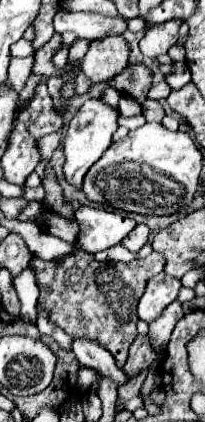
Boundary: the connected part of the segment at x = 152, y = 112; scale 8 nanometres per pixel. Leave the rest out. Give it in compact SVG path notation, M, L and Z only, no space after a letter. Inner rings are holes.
M148 101L148 107L144 107L142 115L146 117L146 121L156 121L156 123L160 123L162 117L164 117L164 109L162 109L156 101Z

